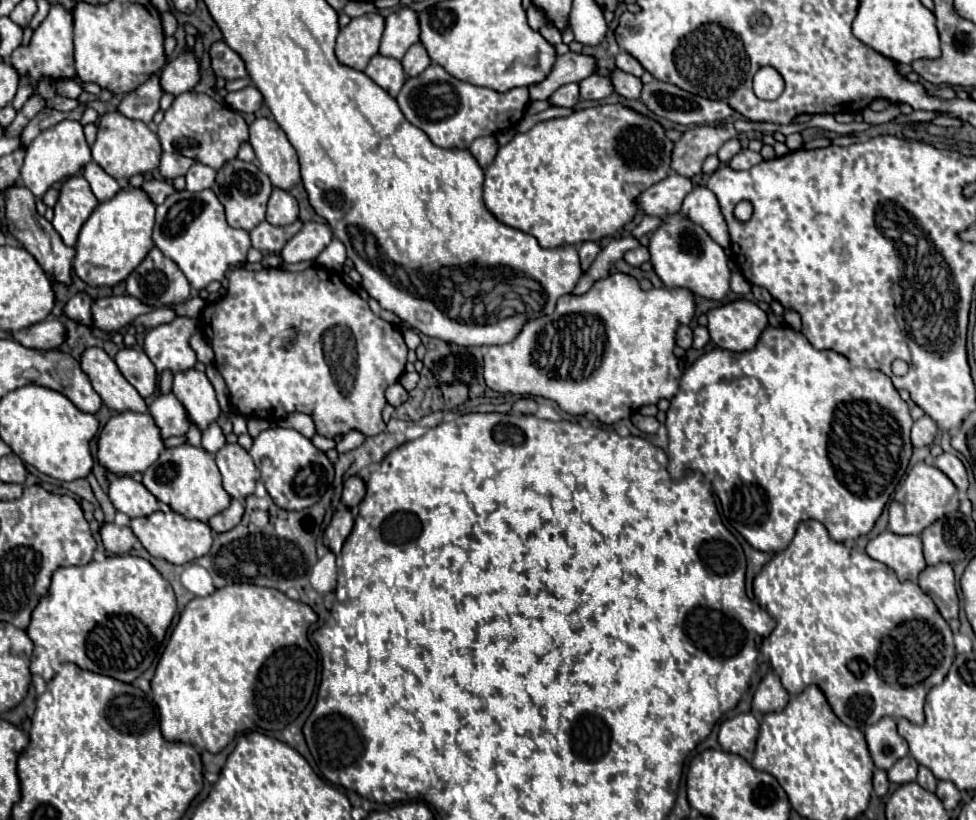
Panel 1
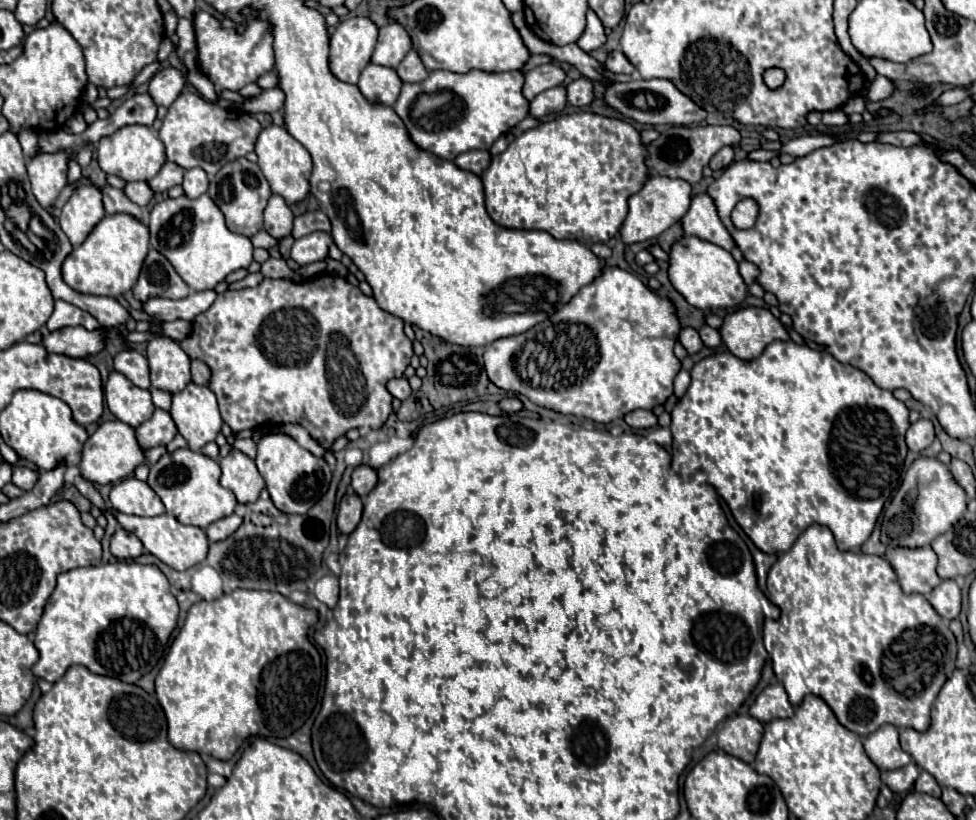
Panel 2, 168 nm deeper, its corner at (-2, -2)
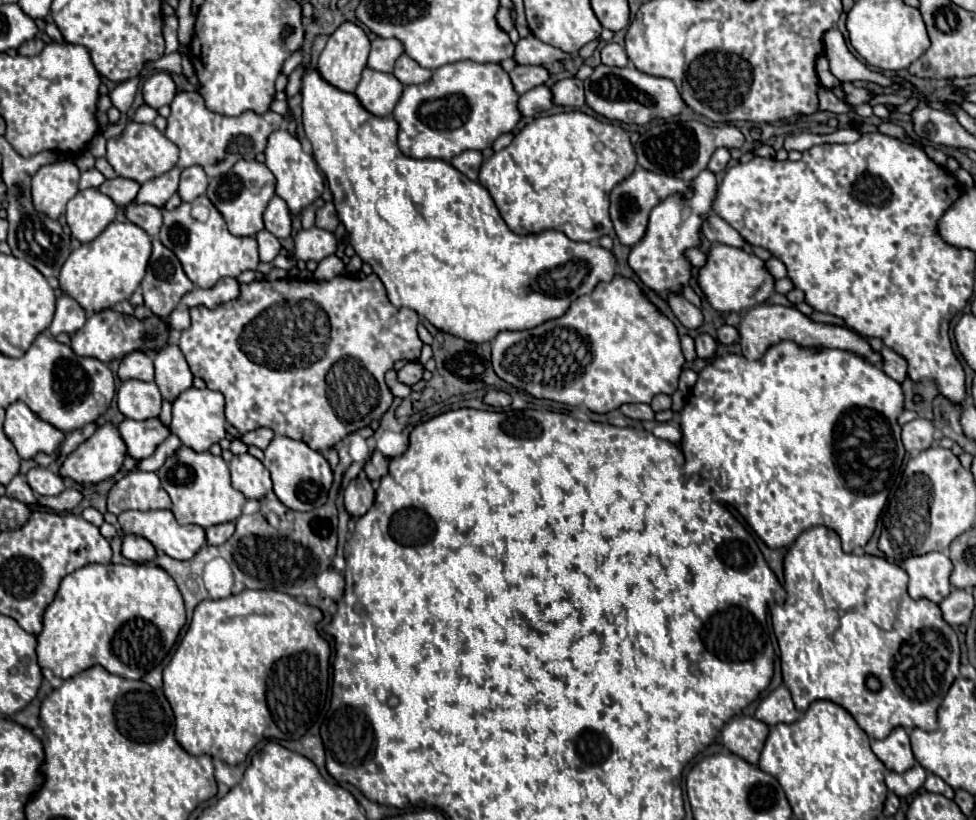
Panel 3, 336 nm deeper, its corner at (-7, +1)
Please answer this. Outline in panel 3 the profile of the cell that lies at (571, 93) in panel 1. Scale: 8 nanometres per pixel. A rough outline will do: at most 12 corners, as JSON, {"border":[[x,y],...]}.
{"border":[[550,87],[530,89],[518,101],[524,117],[554,107]]}

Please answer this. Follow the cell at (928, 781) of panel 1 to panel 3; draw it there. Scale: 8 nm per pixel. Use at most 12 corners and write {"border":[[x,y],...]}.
{"border":[[928,773],[924,787],[948,799],[954,789],[946,785],[938,775]]}

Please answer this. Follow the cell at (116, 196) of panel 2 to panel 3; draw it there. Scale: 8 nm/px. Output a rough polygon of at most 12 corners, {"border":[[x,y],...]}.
{"border":[[124,205],[126,219],[156,235],[162,213],[154,205]]}

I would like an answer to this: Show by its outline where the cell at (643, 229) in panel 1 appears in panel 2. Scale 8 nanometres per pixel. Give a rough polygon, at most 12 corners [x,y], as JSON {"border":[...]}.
{"border":[[707,194],[691,200],[683,216],[689,236],[733,250],[735,242],[721,224]]}

